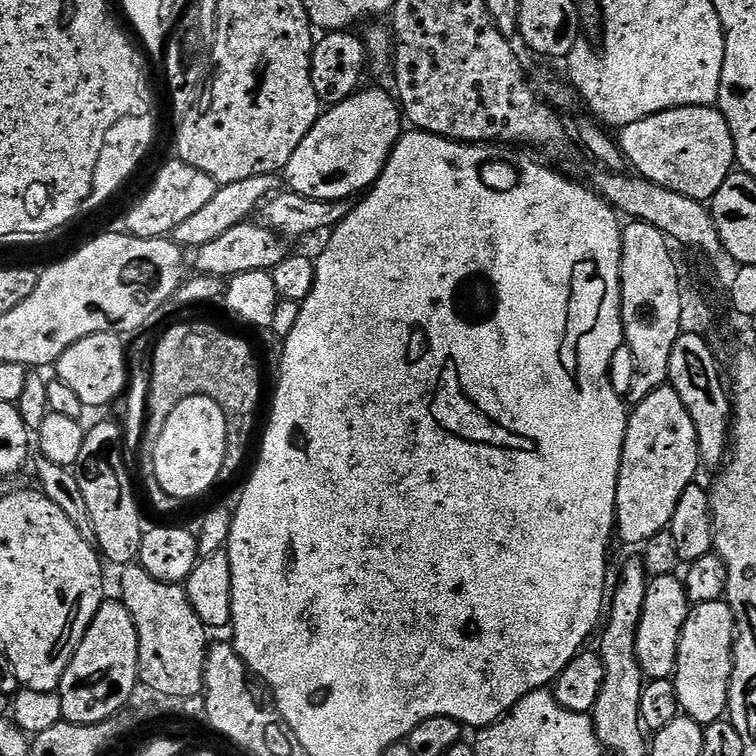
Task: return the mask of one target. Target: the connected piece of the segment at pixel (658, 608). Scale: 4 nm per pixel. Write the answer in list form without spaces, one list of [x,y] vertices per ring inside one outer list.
[[[679,575],[654,576],[648,581],[646,602],[642,602],[642,618],[638,622],[636,653],[638,666],[645,681],[672,680],[678,666],[678,642],[682,638],[682,626],[686,622],[690,605]]]

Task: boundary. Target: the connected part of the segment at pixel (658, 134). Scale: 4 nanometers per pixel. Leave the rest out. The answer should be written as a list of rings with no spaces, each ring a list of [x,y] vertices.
[[[716,106],[668,108],[638,122],[629,122],[619,129],[618,143],[620,149],[624,151],[625,161],[631,167],[632,164],[636,167],[633,168],[635,175],[648,180],[651,184],[657,184],[666,190],[674,190],[686,198],[694,198],[701,202],[711,201],[712,196],[718,194],[718,186],[726,182],[736,164],[734,138],[730,134],[730,126]]]

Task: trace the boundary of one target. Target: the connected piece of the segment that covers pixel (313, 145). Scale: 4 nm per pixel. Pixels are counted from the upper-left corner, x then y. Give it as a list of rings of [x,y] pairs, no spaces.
[[[366,88],[357,90],[341,104],[331,105],[327,110],[321,111],[310,134],[306,134],[302,142],[298,142],[298,150],[294,150],[294,155],[282,173],[283,179],[288,179],[287,187],[291,191],[315,200],[346,200],[355,197],[355,192],[363,193],[376,183],[402,135],[402,109],[391,91],[388,93],[380,88]]]

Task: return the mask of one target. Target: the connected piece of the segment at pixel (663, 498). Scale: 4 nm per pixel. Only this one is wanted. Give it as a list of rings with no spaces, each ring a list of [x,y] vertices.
[[[670,386],[655,388],[628,417],[618,474],[615,535],[628,544],[643,546],[654,534],[665,531],[674,518],[682,490],[697,479],[696,471],[701,468],[698,434],[682,398]]]

